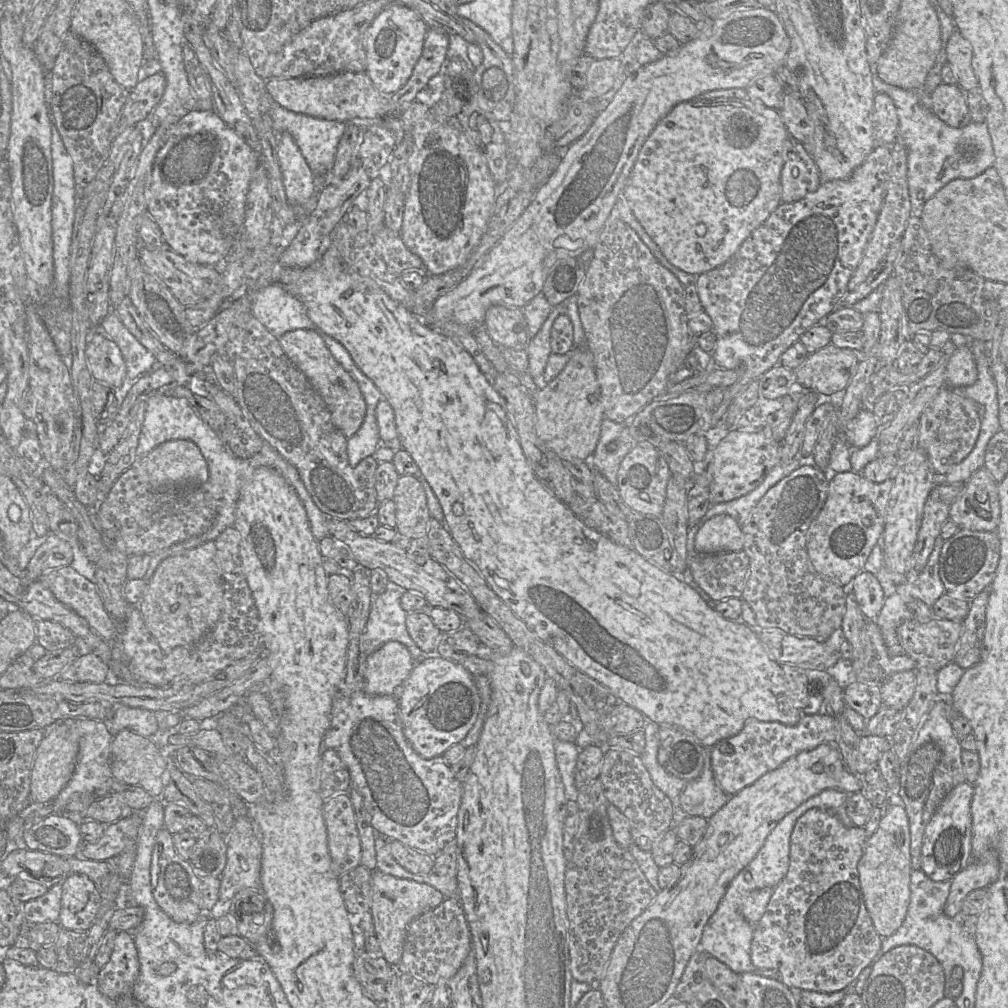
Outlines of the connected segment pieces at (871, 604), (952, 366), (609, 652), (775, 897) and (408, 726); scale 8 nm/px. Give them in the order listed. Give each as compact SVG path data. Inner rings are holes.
M863 571L855 576L851 584L860 611L867 619L875 620L885 600L878 579L872 573Z
M969 345L954 347L946 362L946 385L962 388L977 380L977 366Z
M316 263L305 269L286 269L282 272L279 283L304 304L309 318L319 329L346 348L355 364L373 381L382 398L390 404L394 411L401 447L413 458L437 497L444 514L443 522L452 538L496 595L540 640L551 645L578 670L608 688L620 699L619 703L635 708L647 720L659 726L675 726L691 733L702 747L713 747L719 741L736 735L749 720L773 721L785 725L795 725L800 721L803 713L792 699L781 664L770 655L755 629L740 618L725 619L710 608L699 594L678 576L651 564L633 548L619 545L600 532L587 527L565 503L543 486L525 458L502 398L459 343L425 325L420 318L380 290L374 282L356 274L329 273Z
M820 808L808 810L797 820L790 838L790 863L788 872L774 888L763 917L754 926L750 957L752 964L756 968L778 971L782 976L781 982L788 988L834 993L855 982L861 971L875 962L875 957L881 948L882 938L875 930L867 912L858 875L858 862L863 854L866 839L867 836L863 827L845 827L834 814Z
M440 656L416 663L395 697L399 701L404 736L410 746L424 759L442 756L449 748L461 743L473 727L481 706L474 677L462 664Z

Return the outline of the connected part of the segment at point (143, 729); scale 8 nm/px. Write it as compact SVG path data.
M122 704L112 706L113 716L104 721L110 733L115 736L123 729L151 738L159 729L159 714L144 708L129 707Z

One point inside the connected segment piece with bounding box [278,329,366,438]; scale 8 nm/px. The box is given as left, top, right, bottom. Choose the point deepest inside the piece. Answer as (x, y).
(305, 348)

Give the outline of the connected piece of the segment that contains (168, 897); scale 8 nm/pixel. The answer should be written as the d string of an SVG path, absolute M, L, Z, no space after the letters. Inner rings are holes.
M165 827L156 835L150 875L154 900L173 921L190 924L202 916L203 911L199 905L201 879L195 874L191 864L178 855L173 835Z

